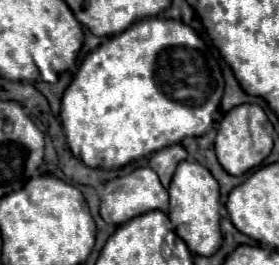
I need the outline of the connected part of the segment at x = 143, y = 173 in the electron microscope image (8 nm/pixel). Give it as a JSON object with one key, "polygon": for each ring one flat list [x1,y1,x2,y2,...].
{"polygon":[[139,167,133,173,125,175,125,177,117,177,105,185,105,193,101,197,101,217,105,223,121,225,137,215,143,215,143,213,149,213,155,209,167,213,169,197,167,197,167,189,161,185,157,173,151,167]]}

